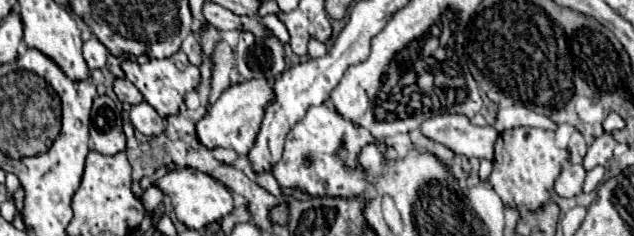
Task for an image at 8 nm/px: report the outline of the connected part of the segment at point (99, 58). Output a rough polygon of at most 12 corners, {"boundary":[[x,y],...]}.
{"boundary":[[96,37],[84,43],[90,69],[104,67],[108,49]]}

